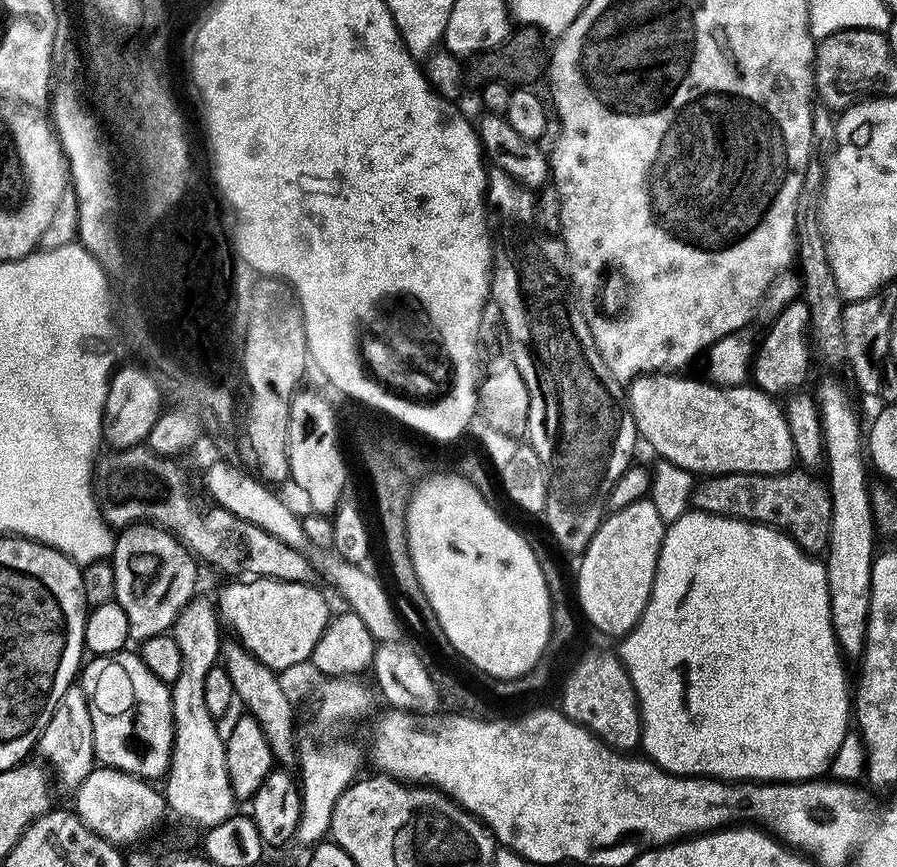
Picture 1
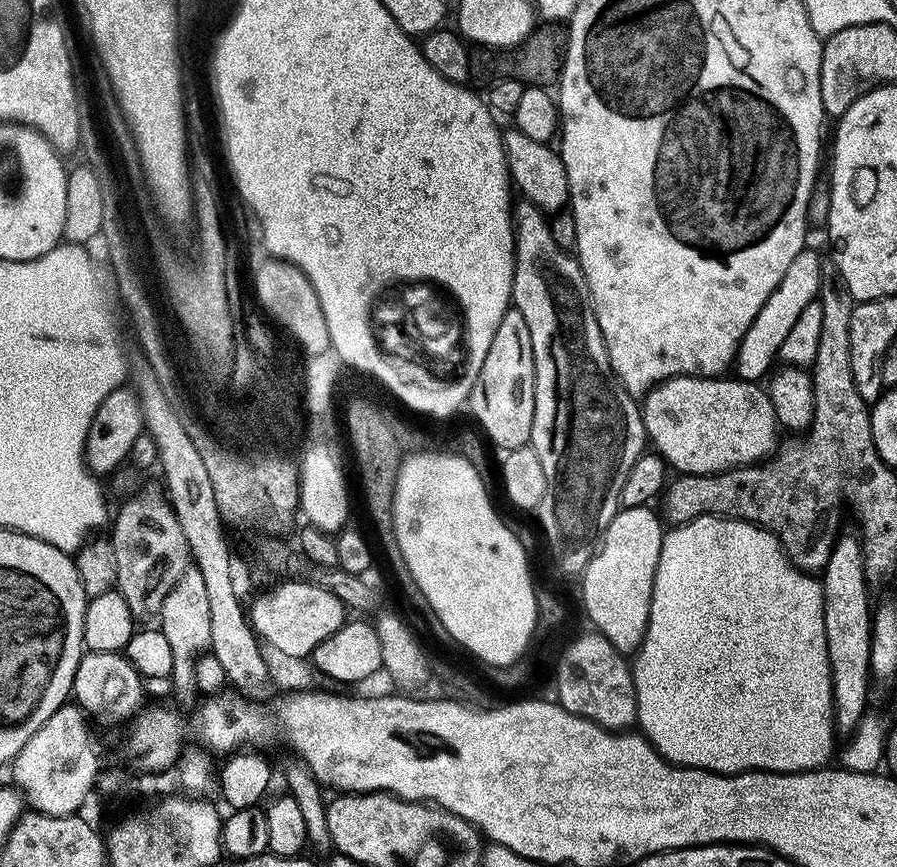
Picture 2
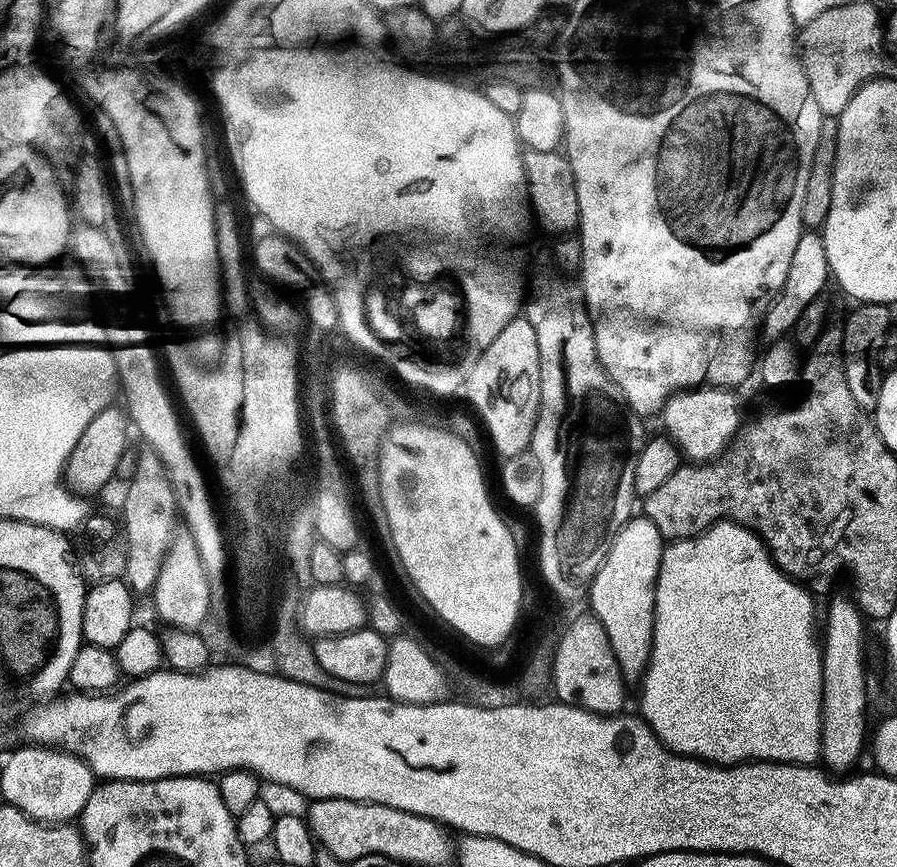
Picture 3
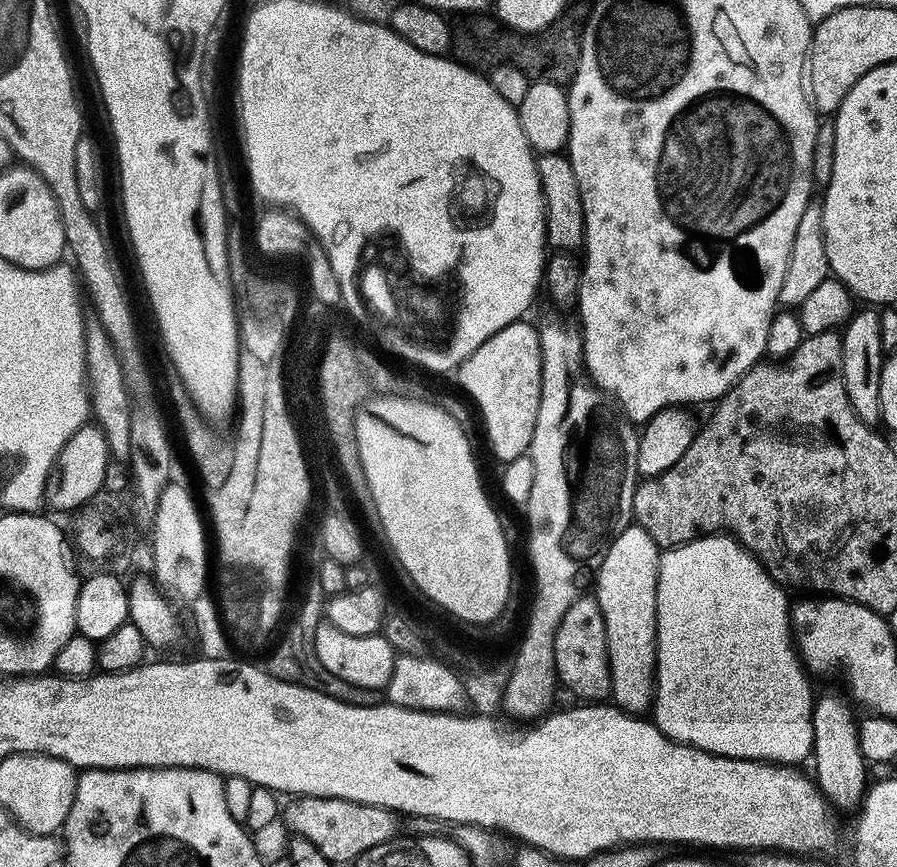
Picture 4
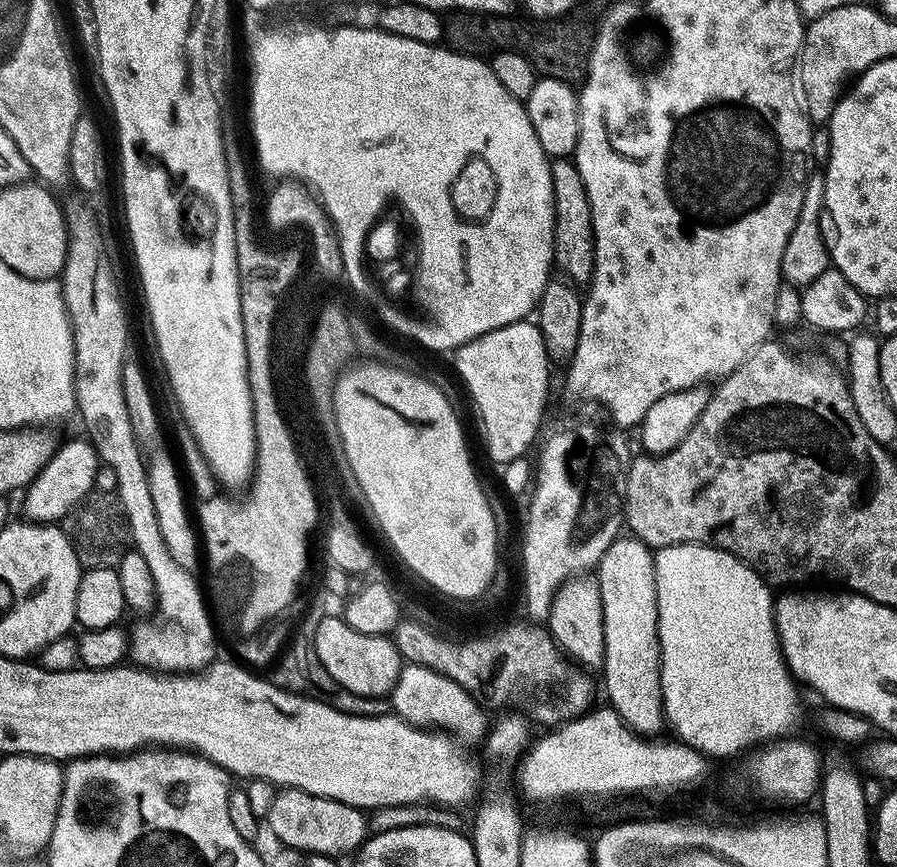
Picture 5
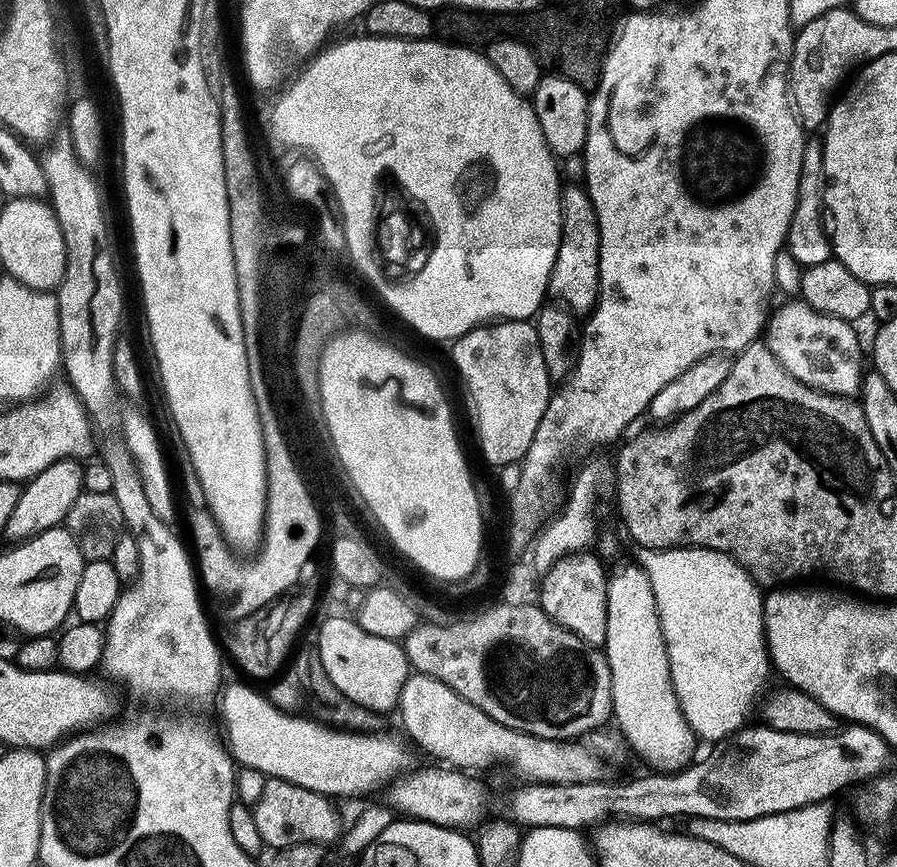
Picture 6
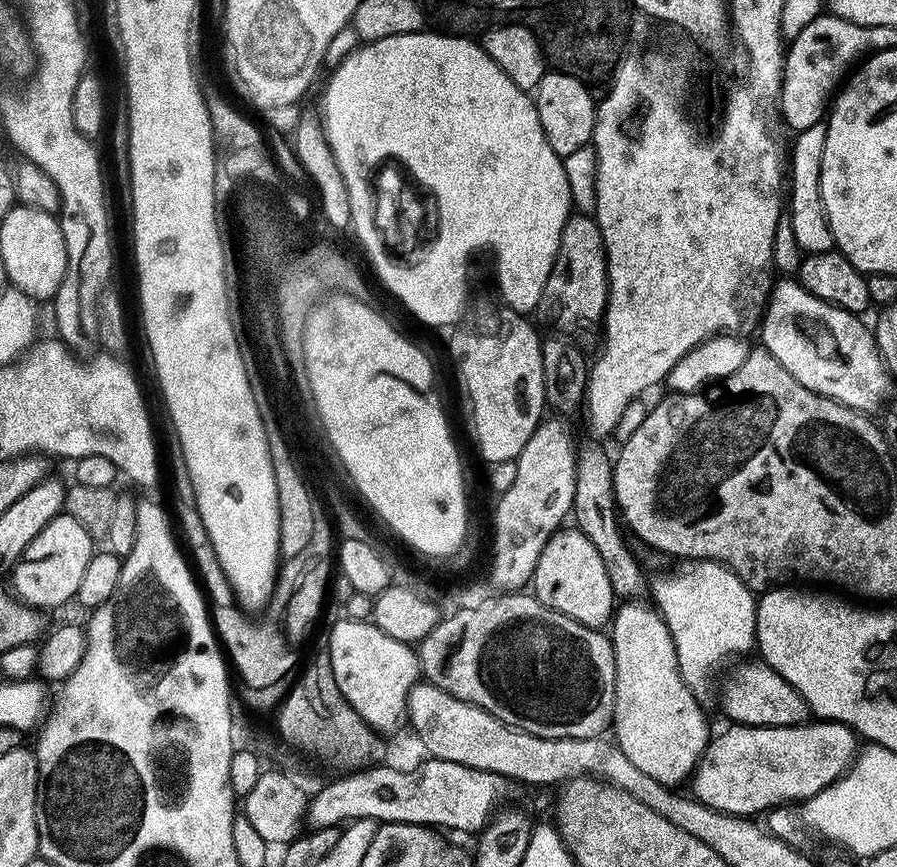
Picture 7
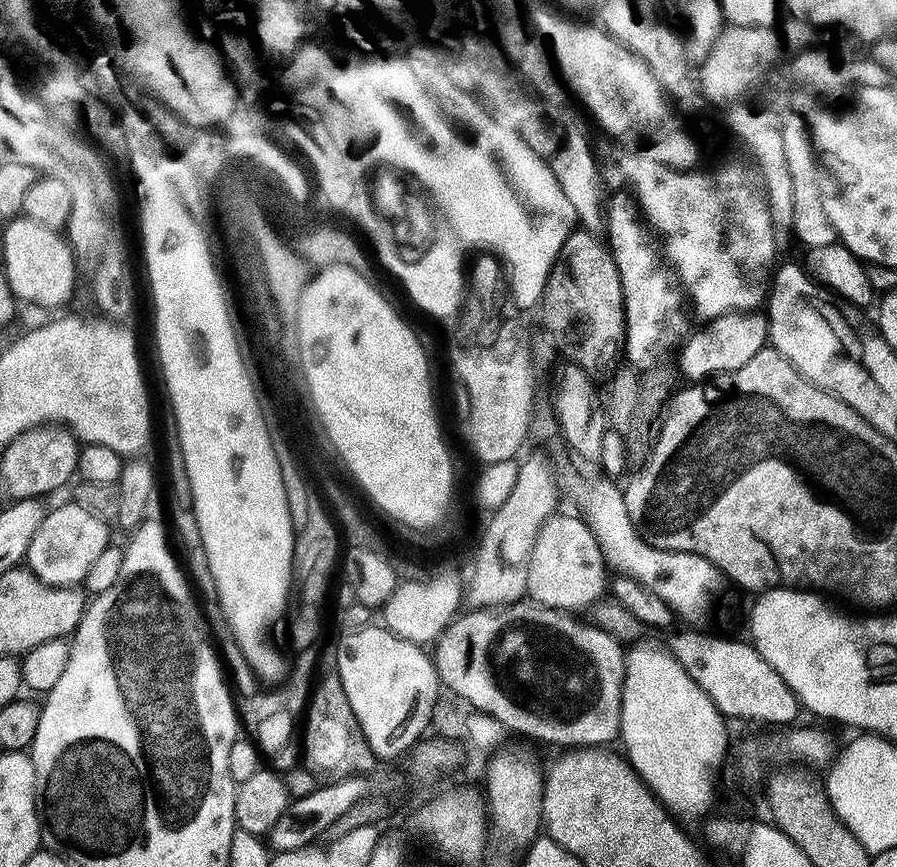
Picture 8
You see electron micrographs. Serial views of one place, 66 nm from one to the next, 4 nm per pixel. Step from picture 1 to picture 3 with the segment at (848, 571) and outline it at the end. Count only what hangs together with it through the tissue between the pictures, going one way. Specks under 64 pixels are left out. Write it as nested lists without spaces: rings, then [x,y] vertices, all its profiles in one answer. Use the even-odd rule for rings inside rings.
[[[848,594],[834,597],[828,604],[828,613],[822,616],[820,760],[825,769],[836,774],[855,769],[852,767],[860,751],[866,748],[864,715],[868,712],[868,676],[864,673],[864,624],[864,613]]]

